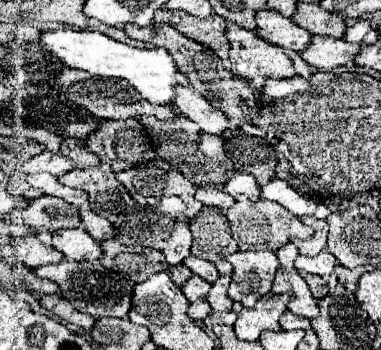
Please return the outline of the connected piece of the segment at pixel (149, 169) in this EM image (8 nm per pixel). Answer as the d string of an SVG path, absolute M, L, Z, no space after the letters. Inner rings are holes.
M155 158L149 166L135 166L115 174L115 178L127 188L131 198L141 206L157 206L163 196L179 196L187 208L187 218L201 212L203 204L195 200L195 186L171 164Z

